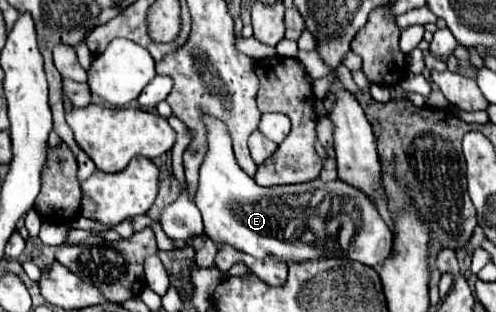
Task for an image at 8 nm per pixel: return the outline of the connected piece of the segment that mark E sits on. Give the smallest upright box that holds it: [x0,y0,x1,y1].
[194,117,392,267]

